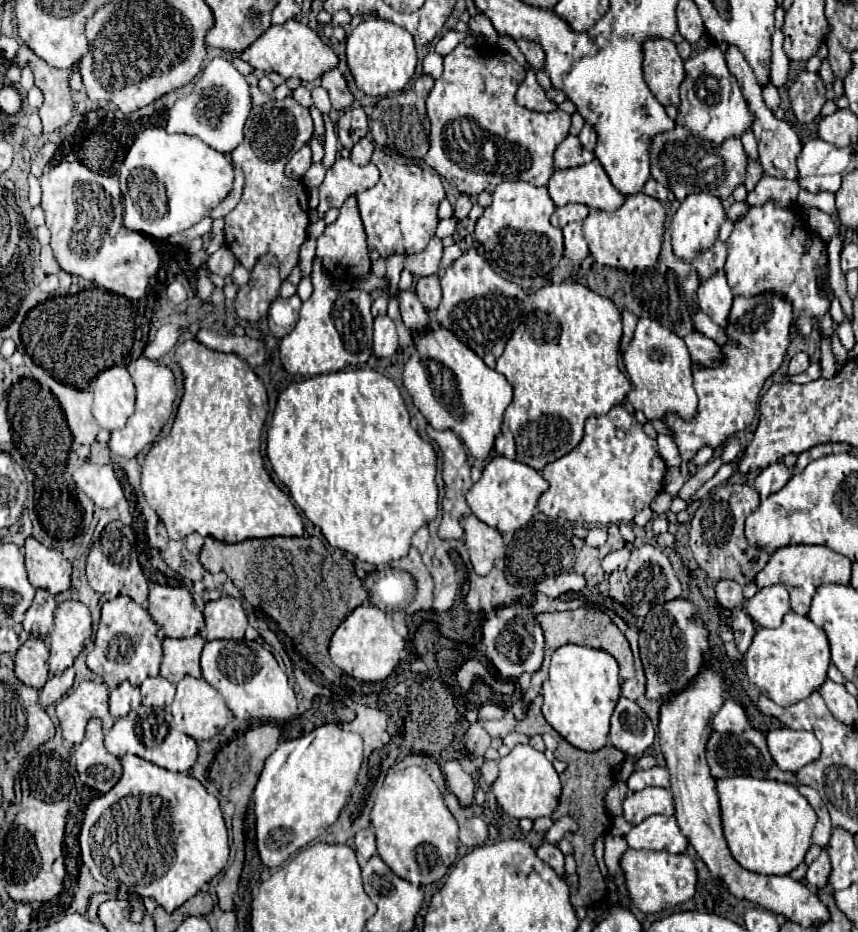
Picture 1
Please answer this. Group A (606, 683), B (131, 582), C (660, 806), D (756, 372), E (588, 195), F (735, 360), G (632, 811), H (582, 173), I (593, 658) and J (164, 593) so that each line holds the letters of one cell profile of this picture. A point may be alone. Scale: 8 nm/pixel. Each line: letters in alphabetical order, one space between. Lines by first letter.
A I
B
C G
D F
E H
J

